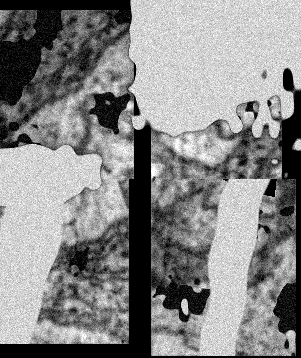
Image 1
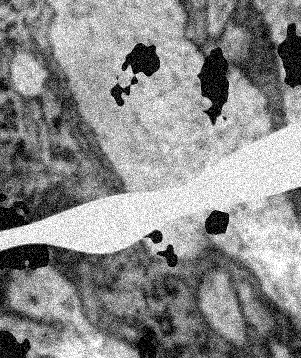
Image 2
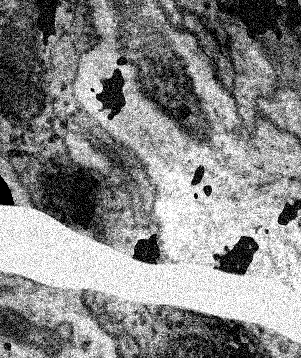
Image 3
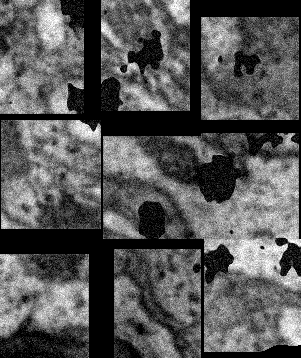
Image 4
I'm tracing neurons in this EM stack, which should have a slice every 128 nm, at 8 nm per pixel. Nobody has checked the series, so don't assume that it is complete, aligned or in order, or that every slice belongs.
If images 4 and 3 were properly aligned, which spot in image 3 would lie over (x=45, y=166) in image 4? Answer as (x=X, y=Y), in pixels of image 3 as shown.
(x=55, y=128)

